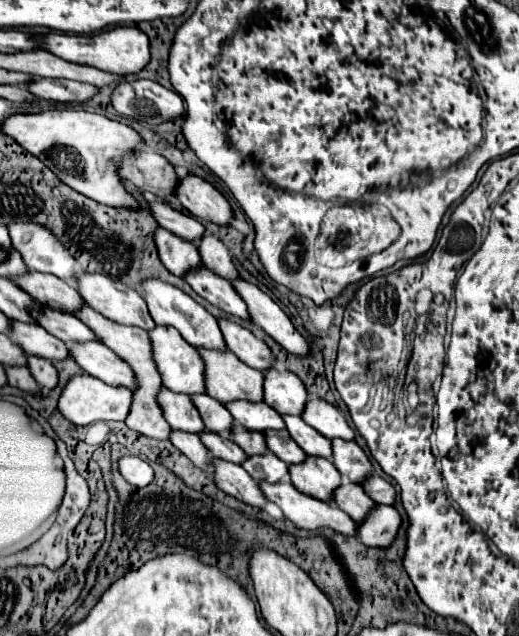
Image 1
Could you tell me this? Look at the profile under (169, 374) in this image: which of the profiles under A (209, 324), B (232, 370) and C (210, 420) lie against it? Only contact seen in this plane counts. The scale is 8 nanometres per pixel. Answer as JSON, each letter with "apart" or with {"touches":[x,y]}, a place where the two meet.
{"A":{"touches":[179,333]},"B":{"touches":[204,369]},"C":{"touches":[199,394]}}

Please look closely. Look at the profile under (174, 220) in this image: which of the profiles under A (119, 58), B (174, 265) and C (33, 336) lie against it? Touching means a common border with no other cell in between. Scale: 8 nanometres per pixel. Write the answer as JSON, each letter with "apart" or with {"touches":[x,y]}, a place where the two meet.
{"A":"apart","B":{"touches":[177,235]},"C":"apart"}

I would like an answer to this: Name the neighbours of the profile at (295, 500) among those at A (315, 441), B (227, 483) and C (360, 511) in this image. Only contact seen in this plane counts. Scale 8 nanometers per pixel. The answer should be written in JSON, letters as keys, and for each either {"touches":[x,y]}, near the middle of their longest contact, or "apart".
{"A":"apart","B":{"touches":[262,491]},"C":{"touches":[345,512]}}

